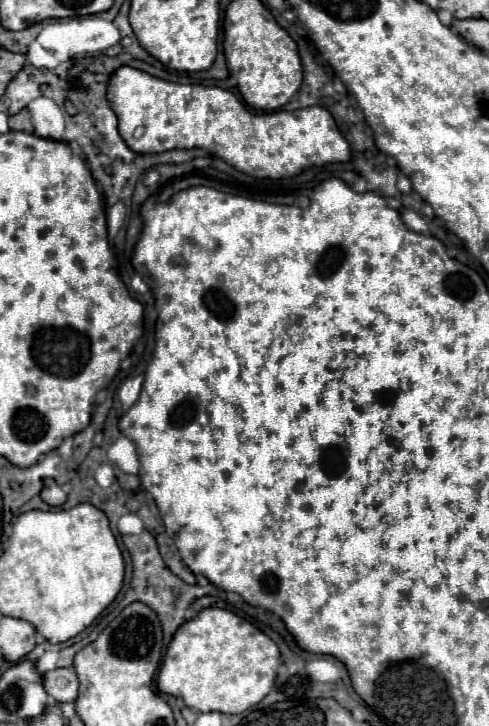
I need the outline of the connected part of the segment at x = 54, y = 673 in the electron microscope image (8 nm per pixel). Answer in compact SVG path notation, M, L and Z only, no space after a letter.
M55 668L43 674L43 686L57 702L75 702L79 692L79 680L73 668Z

